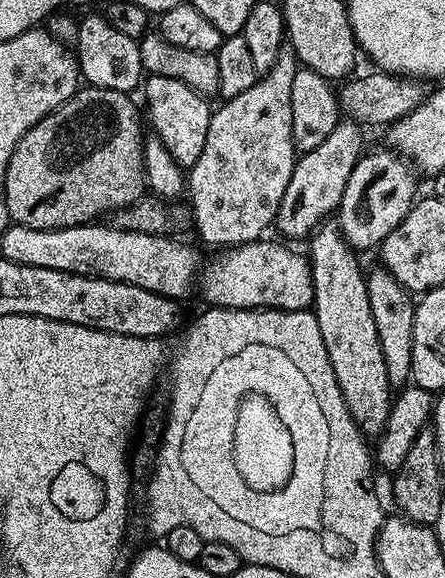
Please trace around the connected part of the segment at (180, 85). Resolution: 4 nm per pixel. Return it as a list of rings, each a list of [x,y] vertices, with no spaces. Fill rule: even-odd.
[[[147,75],[144,80],[144,89],[146,88],[146,108],[144,104],[144,112],[148,117],[148,124],[154,127],[153,135],[160,141],[160,143],[164,146],[164,150],[168,150],[168,154],[172,154],[172,158],[178,163],[179,168],[183,170],[189,170],[197,160],[200,159],[200,154],[204,150],[204,138],[208,138],[208,126],[210,125],[210,117],[212,115],[212,104],[207,97],[202,96],[196,90],[192,90],[192,86],[184,86],[184,82],[176,82],[176,78],[164,78],[163,76],[151,76]]]

